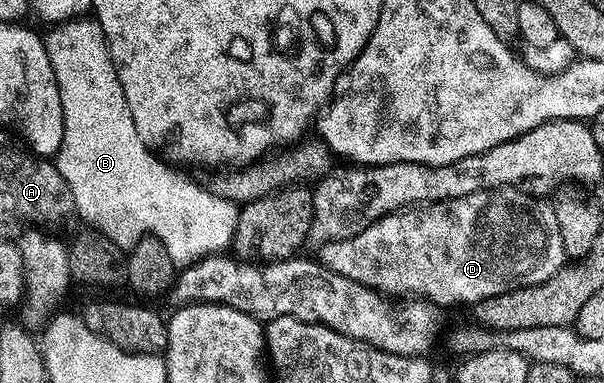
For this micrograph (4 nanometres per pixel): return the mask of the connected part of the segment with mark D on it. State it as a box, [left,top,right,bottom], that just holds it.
[331,186,565,308]

